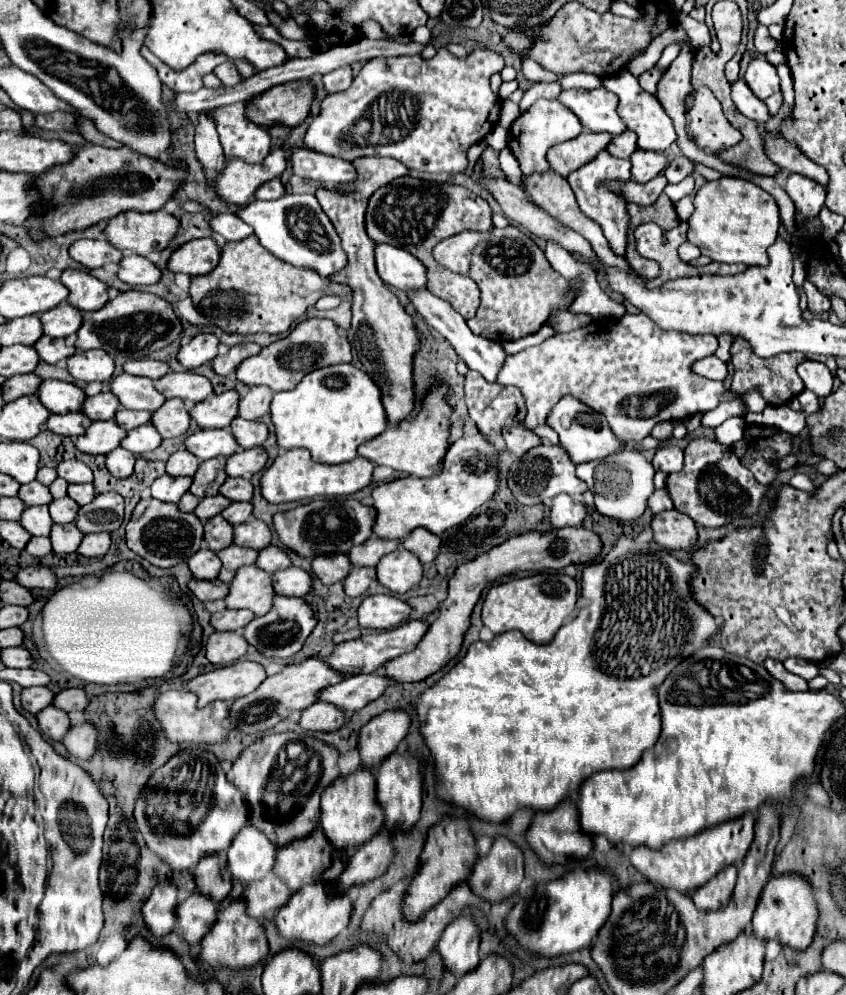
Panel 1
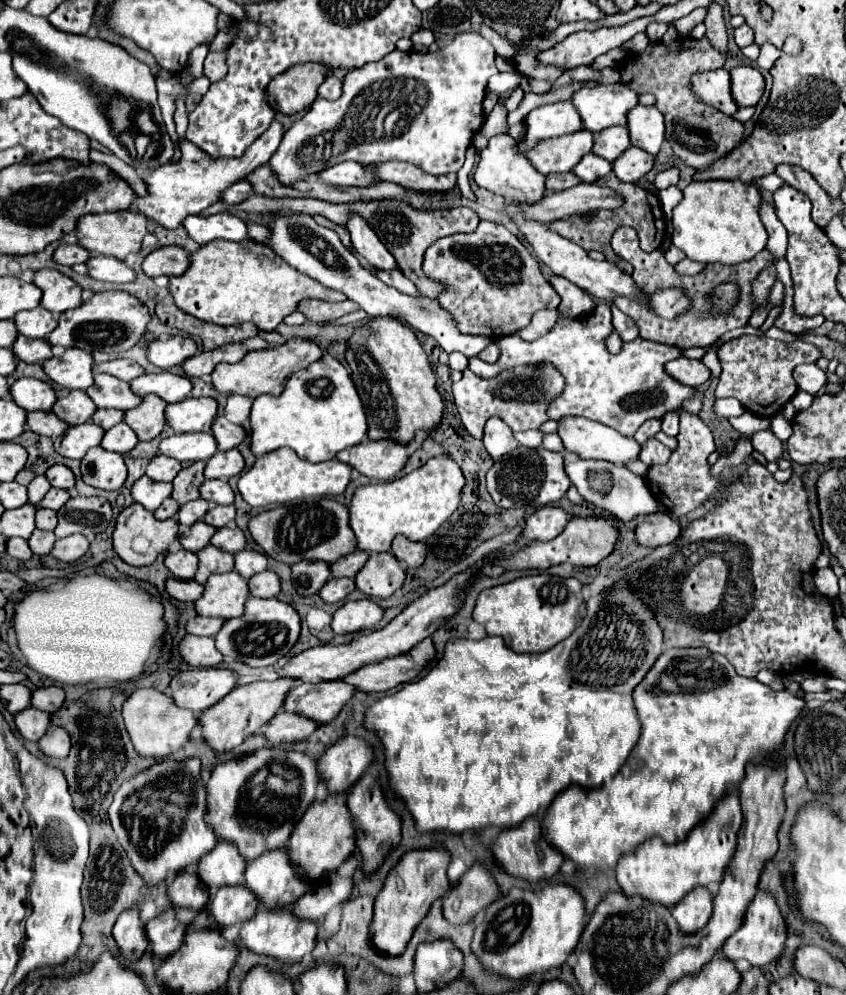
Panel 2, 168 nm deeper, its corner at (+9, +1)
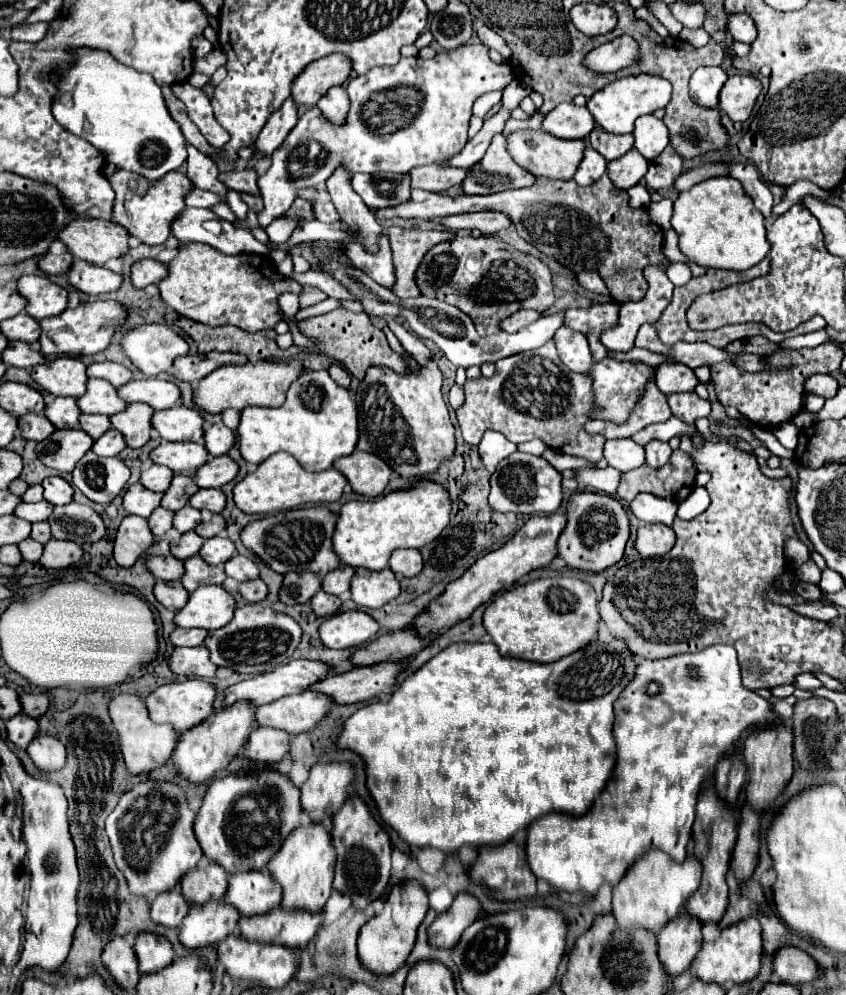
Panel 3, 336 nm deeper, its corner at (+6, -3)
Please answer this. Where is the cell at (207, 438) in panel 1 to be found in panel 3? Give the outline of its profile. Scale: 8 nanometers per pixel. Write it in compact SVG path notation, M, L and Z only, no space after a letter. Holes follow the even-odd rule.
M160 443L150 451L152 463L166 465L174 473L182 473L188 469L198 469L208 461L206 447L202 443Z

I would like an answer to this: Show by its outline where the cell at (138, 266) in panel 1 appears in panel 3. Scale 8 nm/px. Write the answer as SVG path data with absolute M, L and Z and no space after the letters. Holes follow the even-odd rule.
M72 259L68 269L68 283L86 295L100 295L116 291L122 283L122 277L106 267L96 267L82 259Z

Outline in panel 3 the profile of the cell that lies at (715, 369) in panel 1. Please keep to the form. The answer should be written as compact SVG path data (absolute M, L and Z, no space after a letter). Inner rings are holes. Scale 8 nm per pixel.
M662 363L656 367L656 387L666 393L682 393L682 391L694 391L698 379L690 367L684 367L682 363Z

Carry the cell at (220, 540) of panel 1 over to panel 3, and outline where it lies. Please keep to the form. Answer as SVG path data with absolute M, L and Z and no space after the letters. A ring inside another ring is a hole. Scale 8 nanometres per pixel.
M190 531L190 533L184 533L178 541L174 541L172 543L172 547L170 547L170 553L176 557L176 559L188 559L188 557L194 557L196 553L198 553L198 549L202 547L202 543L204 543L204 539L200 537L200 535L196 535L194 531Z

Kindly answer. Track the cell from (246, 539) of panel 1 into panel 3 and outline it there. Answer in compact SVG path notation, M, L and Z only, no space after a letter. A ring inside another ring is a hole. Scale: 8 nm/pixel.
M212 537L212 539L206 539L206 541L204 541L204 545L202 545L200 551L198 551L198 557L204 559L206 563L222 565L222 563L226 563L234 553L236 553L234 543L232 543L228 537Z

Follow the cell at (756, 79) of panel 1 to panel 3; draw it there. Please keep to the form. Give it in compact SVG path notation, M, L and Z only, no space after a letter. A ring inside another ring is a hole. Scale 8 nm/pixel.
M752 75L728 77L720 91L720 111L724 111L732 121L746 121L760 91L762 83Z

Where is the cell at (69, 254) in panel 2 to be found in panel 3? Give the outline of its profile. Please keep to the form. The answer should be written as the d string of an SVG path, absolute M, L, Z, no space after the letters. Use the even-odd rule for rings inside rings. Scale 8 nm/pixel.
M46 253L46 255L42 255L38 259L38 267L46 275L66 273L68 271L66 267L70 267L70 263L72 263L72 255L70 253L64 253L64 255L50 255L50 253Z

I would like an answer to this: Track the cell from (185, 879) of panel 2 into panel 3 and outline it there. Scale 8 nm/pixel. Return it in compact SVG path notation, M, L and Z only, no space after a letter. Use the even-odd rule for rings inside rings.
M172 889L166 893L160 893L154 903L150 905L150 919L156 925L162 927L180 927L182 919L186 917L190 905L186 905L186 901L182 899L182 893Z

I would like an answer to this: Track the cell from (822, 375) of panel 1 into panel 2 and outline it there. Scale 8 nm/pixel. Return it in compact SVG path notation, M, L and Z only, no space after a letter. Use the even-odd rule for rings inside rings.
M813 363L813 365L799 365L793 371L793 379L797 381L797 387L817 395L821 391L821 387L825 385L825 373Z

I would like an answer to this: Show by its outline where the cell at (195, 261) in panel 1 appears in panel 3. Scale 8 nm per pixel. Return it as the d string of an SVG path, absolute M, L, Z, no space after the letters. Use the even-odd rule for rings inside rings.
M144 259L130 267L130 281L136 289L144 289L150 283L158 283L158 279L162 277L166 277L166 265L154 259Z

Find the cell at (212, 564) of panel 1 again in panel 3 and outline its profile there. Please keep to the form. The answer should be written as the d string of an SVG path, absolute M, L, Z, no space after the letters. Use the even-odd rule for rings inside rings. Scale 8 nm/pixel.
M146 555L144 565L160 581L178 581L182 577L182 561L174 559L172 555L166 557Z

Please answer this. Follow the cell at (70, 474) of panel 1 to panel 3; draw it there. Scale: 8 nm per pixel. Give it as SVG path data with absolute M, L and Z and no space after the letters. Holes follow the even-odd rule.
M48 477L42 481L44 499L52 505L66 505L72 501L72 485L66 483L62 477Z

